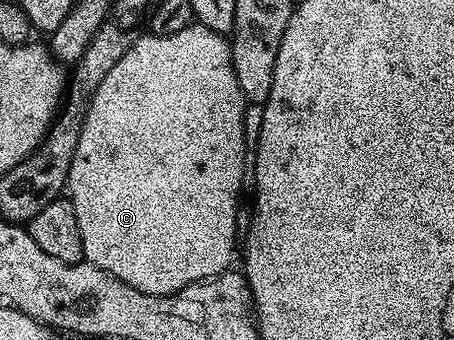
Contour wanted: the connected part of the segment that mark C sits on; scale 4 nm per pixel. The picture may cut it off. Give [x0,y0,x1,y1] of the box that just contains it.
[65,23,249,297]

